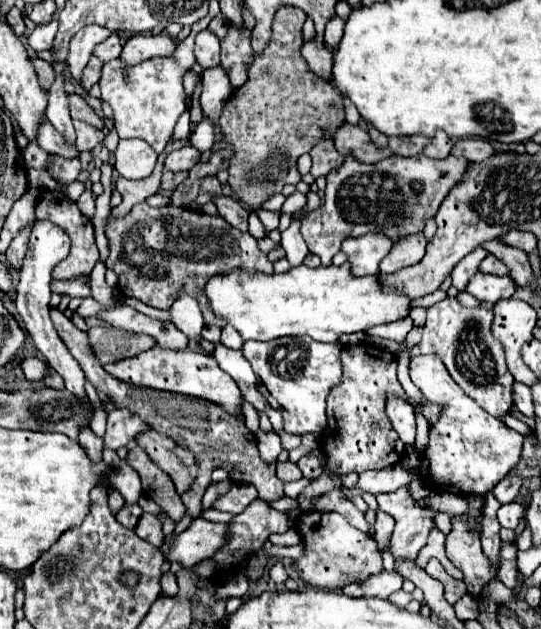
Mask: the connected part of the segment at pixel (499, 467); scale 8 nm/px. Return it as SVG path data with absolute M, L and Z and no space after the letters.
M439 355L413 357L409 365L409 375L411 381L421 389L425 399L429 399L431 403L441 403L443 407L437 423L429 431L429 445L419 469L415 473L405 473L405 467L401 463L395 463L387 469L365 471L359 475L359 483L355 489L343 489L343 497L361 495L361 491L369 491L373 495L391 493L405 483L411 483L413 479L419 479L437 491L449 491L453 495L483 495L491 491L517 465L523 435L513 429L505 429L501 421L479 409L479 405L475 405L451 379L443 361L439 361Z

